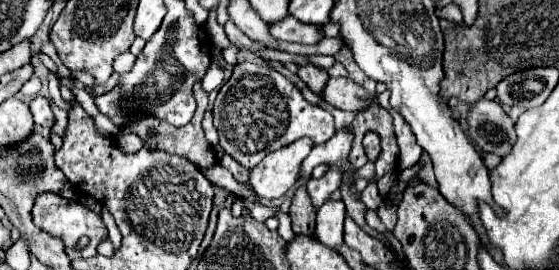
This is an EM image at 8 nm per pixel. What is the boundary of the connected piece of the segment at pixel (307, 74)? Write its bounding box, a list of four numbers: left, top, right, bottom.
[299,64,327,94]

